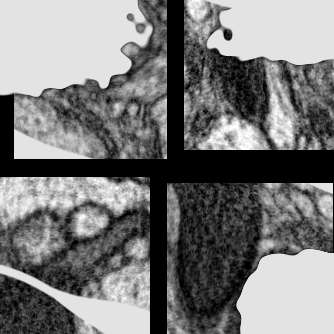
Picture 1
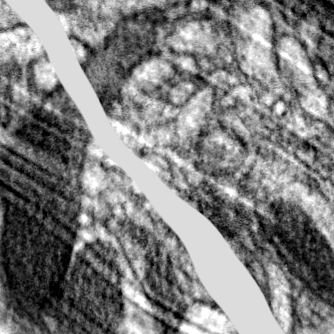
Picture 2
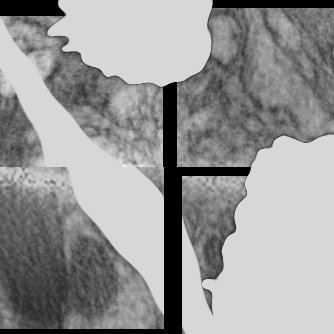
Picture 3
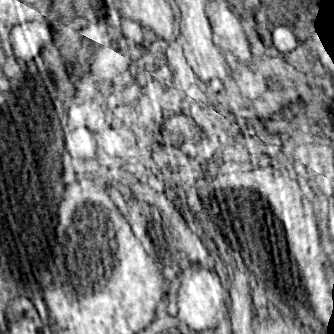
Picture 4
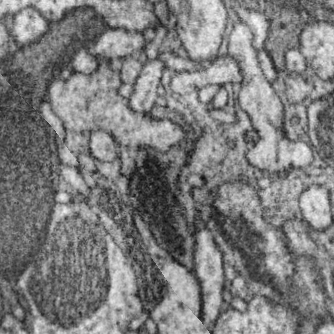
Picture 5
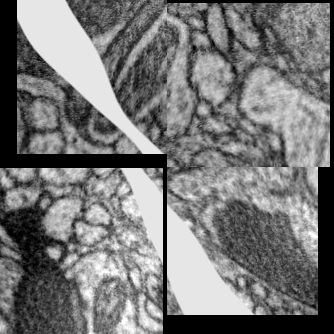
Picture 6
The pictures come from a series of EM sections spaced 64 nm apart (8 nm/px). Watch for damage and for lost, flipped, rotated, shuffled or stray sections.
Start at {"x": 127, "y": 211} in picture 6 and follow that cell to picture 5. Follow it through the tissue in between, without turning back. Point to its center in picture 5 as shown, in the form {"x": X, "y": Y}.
{"x": 145, "y": 88}

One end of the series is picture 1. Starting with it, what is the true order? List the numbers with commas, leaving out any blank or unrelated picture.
1, 5, 2, 4, 3, 6

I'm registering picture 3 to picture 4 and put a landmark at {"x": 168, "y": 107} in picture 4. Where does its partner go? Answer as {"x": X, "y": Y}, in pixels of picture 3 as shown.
{"x": 194, "y": 129}

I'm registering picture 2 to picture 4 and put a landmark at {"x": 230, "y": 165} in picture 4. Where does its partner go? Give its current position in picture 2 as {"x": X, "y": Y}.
{"x": 269, "y": 178}

